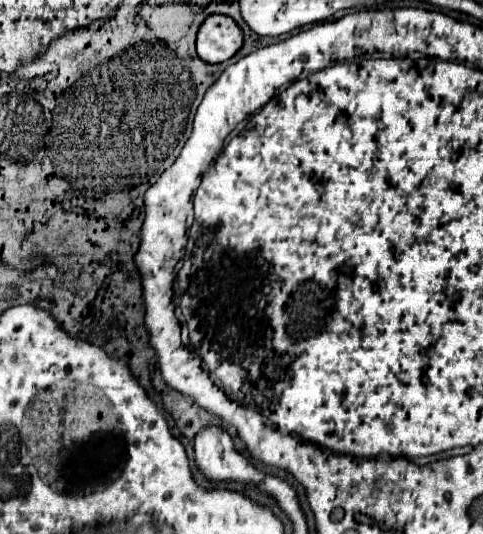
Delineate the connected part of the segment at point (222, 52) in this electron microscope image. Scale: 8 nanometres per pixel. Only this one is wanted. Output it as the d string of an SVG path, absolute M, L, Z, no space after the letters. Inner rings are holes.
M209 16L197 32L197 56L207 64L219 64L237 54L243 32L229 16Z

